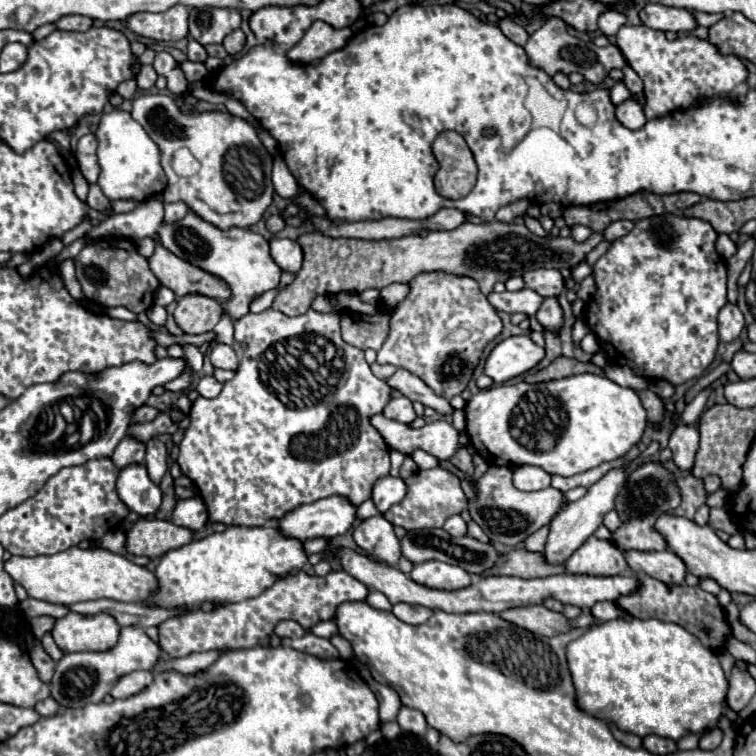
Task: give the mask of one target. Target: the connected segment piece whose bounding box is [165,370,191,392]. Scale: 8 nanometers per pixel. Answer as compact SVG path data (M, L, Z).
M185 370L179 378L175 378L175 380L171 380L171 382L167 382L165 384L165 390L173 390L173 392L183 392L187 386L191 384L191 372L189 370Z

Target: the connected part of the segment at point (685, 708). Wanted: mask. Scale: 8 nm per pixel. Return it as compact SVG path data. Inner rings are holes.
M617 618L605 622L567 644L567 664L571 680L575 684L579 710L595 716L597 720L611 722L619 730L637 734L641 738L657 734L671 740L679 740L687 734L701 732L705 728L715 728L721 716L727 716L729 720L735 716L735 712L727 712L723 704L729 684L721 670L719 658L709 648L705 648L699 638L689 634L679 624L661 622L655 618Z

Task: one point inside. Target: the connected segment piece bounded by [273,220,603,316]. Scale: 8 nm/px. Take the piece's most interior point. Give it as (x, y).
(492, 252)

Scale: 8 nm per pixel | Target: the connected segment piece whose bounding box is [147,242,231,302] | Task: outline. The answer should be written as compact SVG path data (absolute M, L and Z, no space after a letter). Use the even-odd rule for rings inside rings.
M159 242L155 244L155 252L147 262L149 262L151 272L159 278L159 282L171 288L179 298L185 294L197 292L197 294L205 294L205 296L225 302L231 296L225 282L189 264L187 260L181 260L179 256L163 248L163 244Z

